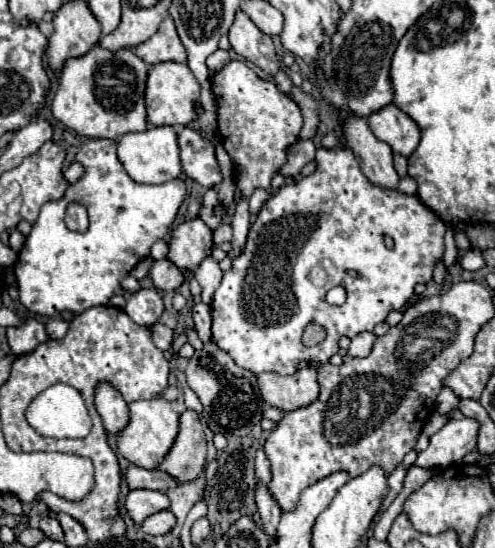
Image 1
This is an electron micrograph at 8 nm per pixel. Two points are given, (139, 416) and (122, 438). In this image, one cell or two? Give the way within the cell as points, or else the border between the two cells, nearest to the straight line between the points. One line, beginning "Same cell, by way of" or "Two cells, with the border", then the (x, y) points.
Same cell, by way of (134, 429)

